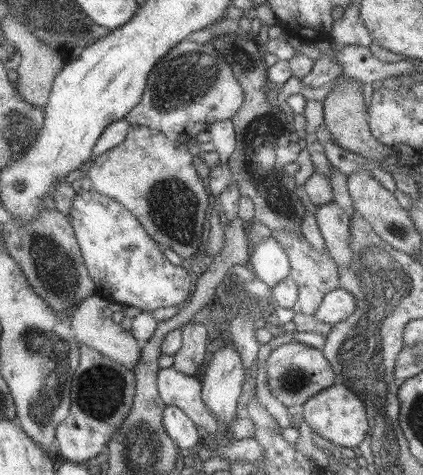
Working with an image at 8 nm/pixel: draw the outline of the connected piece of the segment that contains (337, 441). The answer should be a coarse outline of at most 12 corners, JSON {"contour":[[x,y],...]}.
{"contour":[[334,384],[303,403],[303,419],[338,448],[369,432],[362,400]]}

